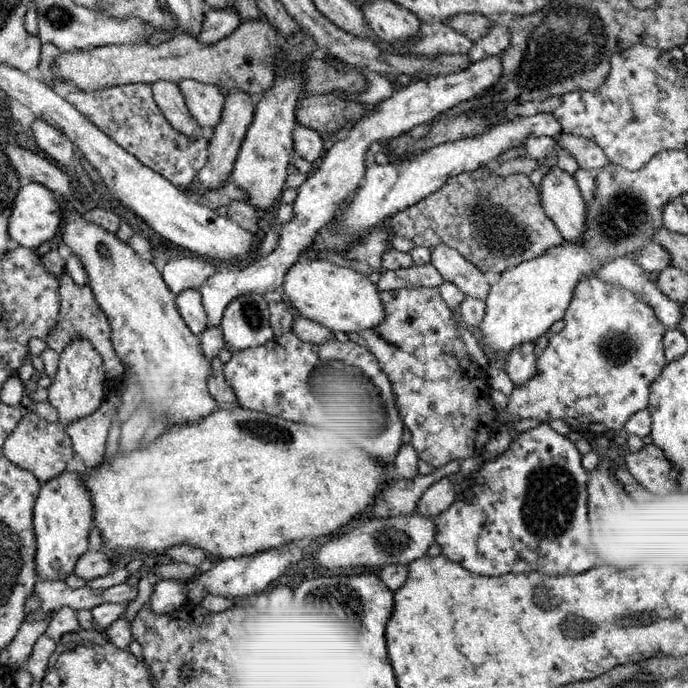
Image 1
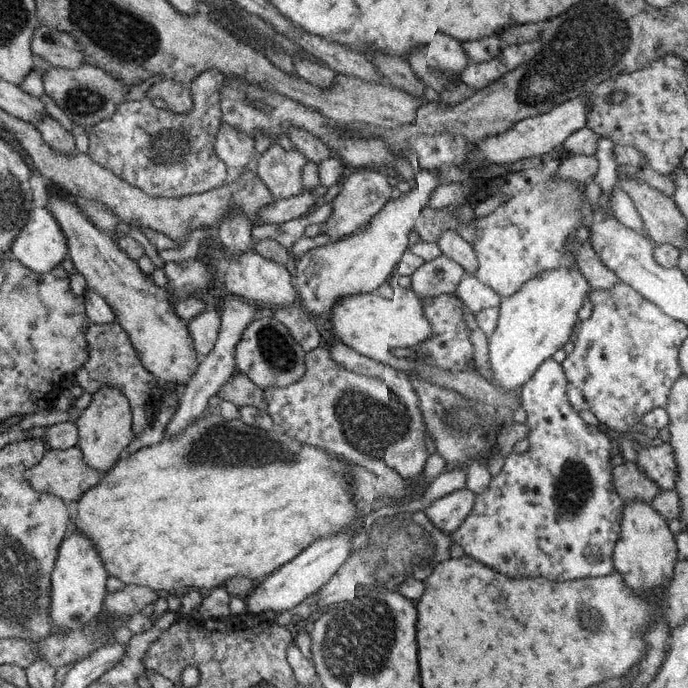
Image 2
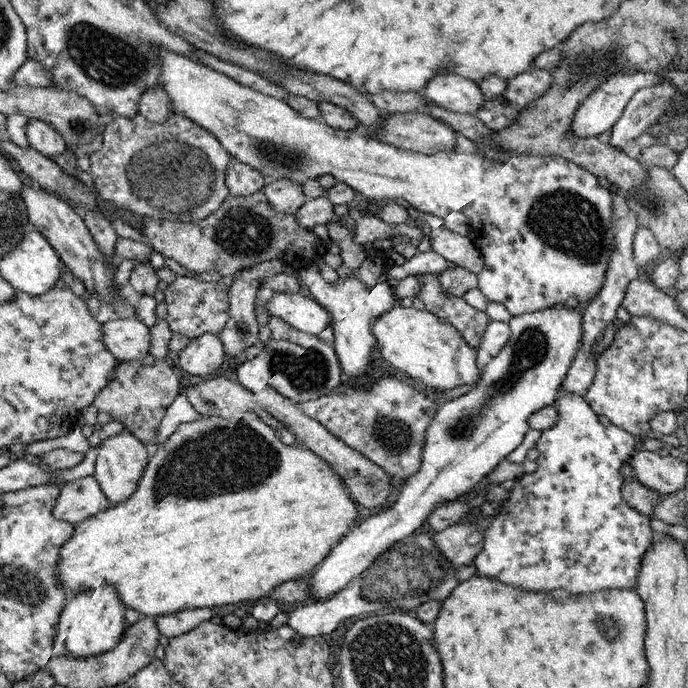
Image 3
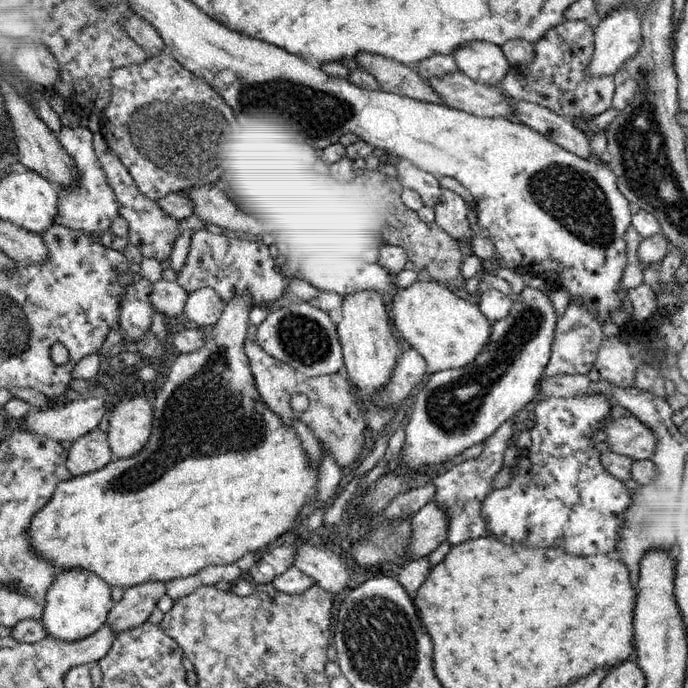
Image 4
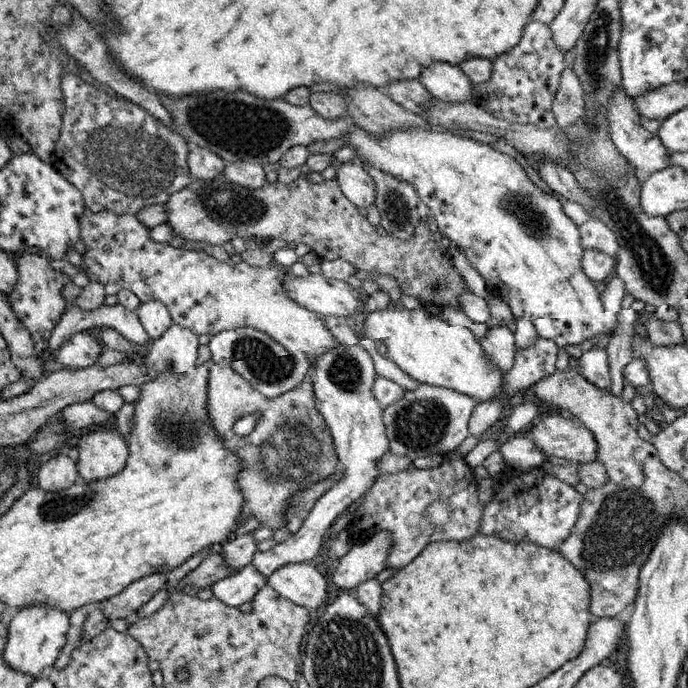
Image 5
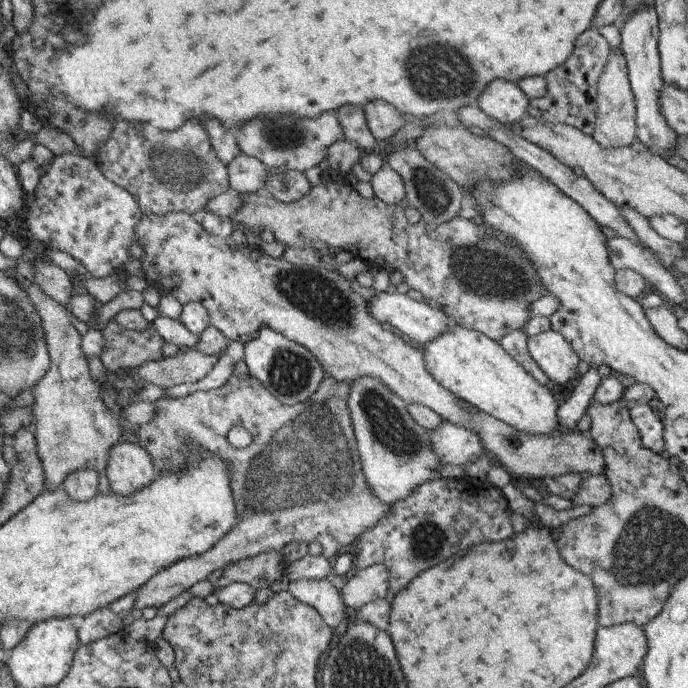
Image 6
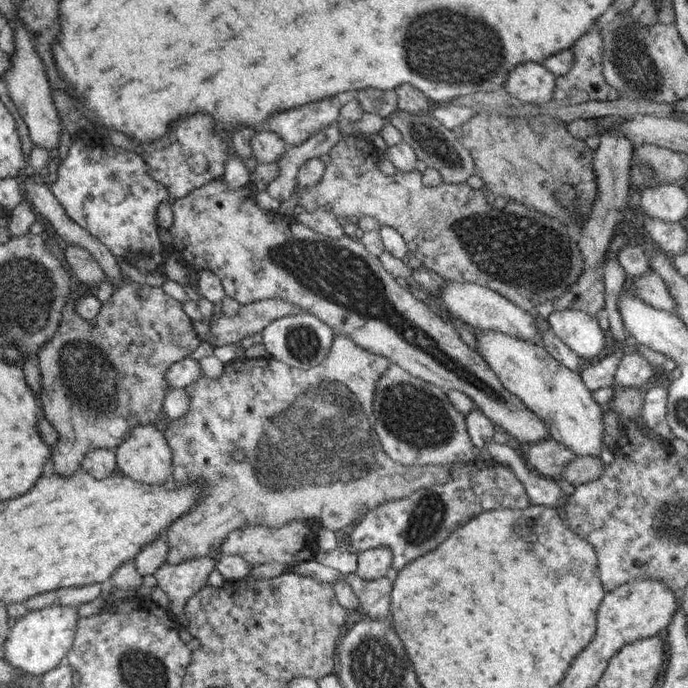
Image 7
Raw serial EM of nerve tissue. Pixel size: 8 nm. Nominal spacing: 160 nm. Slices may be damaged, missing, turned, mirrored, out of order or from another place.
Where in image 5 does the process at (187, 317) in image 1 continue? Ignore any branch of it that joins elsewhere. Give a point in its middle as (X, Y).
(156, 319)

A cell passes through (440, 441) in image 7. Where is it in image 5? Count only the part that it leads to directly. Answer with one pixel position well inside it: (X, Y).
(343, 378)

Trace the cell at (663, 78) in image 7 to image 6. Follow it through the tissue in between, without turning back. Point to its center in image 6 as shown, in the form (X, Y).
(686, 113)

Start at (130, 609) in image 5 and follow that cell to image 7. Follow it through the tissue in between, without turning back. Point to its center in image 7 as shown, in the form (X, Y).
(309, 439)

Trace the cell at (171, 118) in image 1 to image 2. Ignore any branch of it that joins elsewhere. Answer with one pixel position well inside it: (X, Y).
(179, 96)

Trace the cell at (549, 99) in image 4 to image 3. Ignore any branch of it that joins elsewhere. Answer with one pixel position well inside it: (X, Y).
(496, 113)

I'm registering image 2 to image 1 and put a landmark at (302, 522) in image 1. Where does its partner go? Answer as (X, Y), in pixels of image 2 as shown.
(328, 545)

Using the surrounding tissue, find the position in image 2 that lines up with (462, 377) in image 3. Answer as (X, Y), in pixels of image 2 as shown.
(445, 357)

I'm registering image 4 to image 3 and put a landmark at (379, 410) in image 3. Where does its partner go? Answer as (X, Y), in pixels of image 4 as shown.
(375, 376)

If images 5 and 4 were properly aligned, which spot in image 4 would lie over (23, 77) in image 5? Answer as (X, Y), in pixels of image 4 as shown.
(76, 61)

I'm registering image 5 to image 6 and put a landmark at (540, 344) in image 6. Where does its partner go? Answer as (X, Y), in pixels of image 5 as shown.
(517, 329)

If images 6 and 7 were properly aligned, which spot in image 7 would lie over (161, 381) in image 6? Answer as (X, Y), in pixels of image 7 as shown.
(175, 352)

